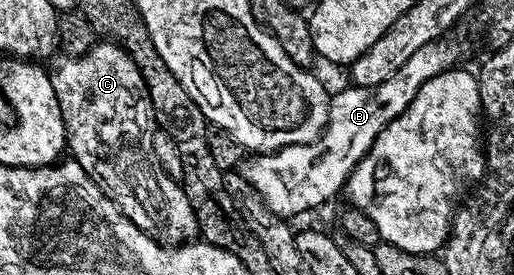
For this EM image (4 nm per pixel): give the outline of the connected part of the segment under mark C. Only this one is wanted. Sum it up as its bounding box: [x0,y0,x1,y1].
[51,40,196,246]

